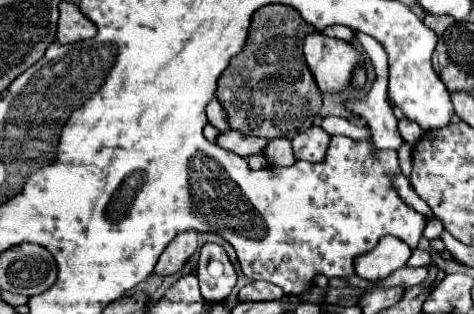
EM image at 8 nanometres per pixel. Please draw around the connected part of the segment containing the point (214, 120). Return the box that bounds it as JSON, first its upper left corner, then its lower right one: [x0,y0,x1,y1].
[207,99,231,133]

